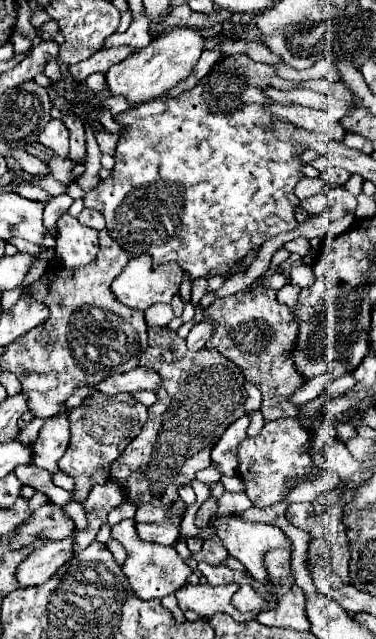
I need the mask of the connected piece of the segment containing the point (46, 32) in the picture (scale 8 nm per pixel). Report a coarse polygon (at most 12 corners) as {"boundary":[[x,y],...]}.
{"boundary":[[54,20],[44,22],[38,30],[42,40],[54,40],[60,32]]}

